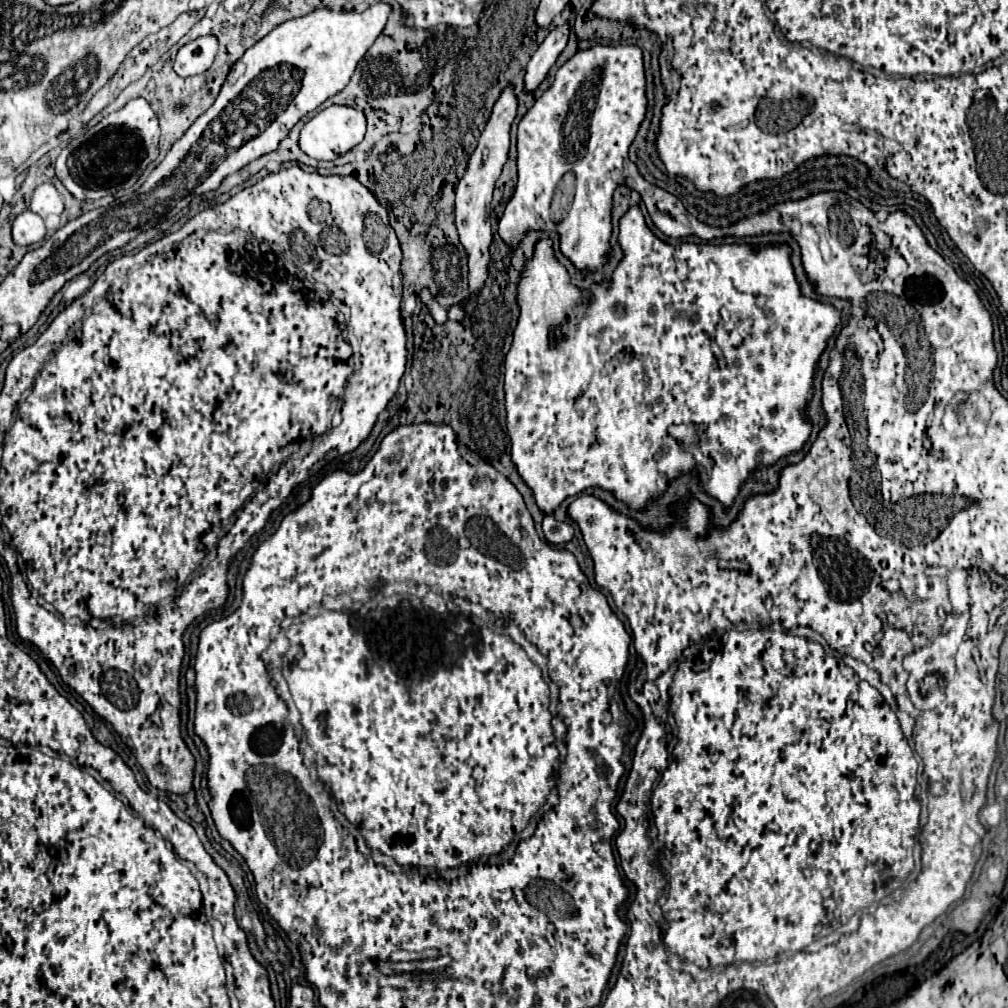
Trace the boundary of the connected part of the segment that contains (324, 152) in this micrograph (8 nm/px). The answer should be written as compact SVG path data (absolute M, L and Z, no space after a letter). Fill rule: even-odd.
M333 104L325 110L321 110L317 116L313 116L301 130L301 138L299 138L299 146L305 154L309 154L315 160L333 160L341 154L345 154L347 150L351 150L353 146L357 146L363 136L365 136L365 114L361 110L355 110L351 106L339 106Z

